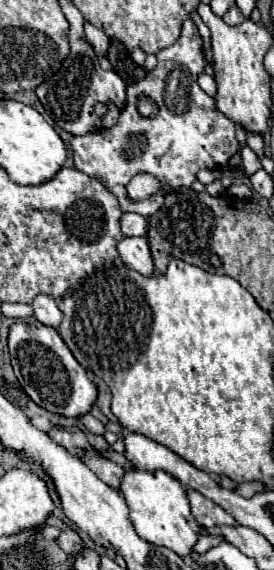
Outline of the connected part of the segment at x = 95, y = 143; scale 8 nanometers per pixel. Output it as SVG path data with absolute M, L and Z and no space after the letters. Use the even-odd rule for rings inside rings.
M186 19L182 23L180 39L172 47L166 47L160 53L156 53L158 65L146 75L146 79L128 85L126 107L120 111L118 123L112 129L102 127L98 131L92 131L92 133L86 133L86 135L80 135L80 137L72 137L72 141L70 141L74 169L86 173L88 177L96 177L118 199L122 211L132 211L132 213L138 213L138 215L144 215L144 217L156 213L162 207L168 191L192 187L192 183L196 181L196 173L200 169L210 169L210 171L220 169L238 151L238 143L236 143L236 137L234 137L234 123L228 117L224 117L222 113L218 113L216 107L214 107L214 99L208 97L198 87L198 75L204 71L204 59L202 59L200 49L202 49L200 33L198 33L194 21ZM140 95L148 95L152 101L156 101L158 113L154 117L142 117L138 113L136 101L138 101ZM138 173L150 173L152 177L156 177L162 183L162 189L154 197L148 197L142 203L130 203L126 199L126 185Z

